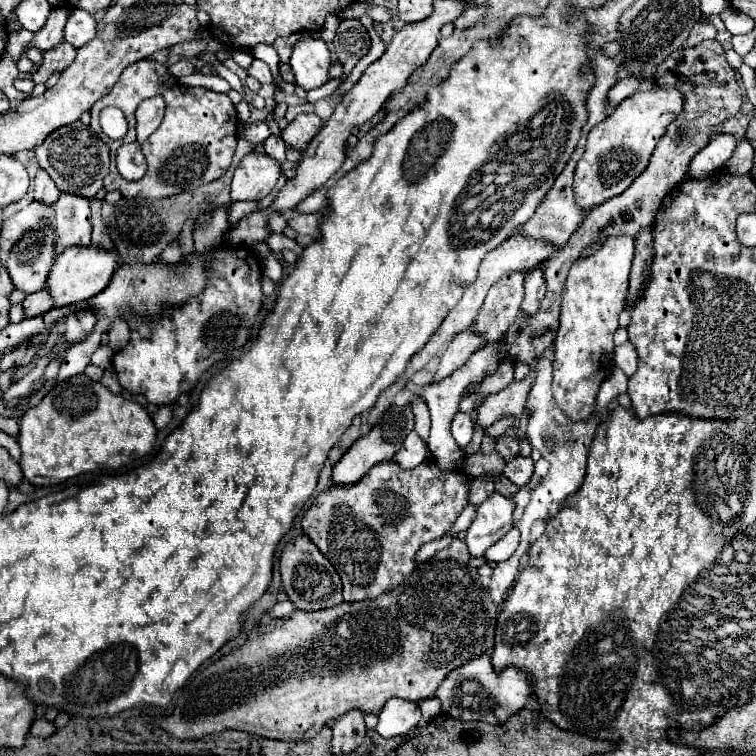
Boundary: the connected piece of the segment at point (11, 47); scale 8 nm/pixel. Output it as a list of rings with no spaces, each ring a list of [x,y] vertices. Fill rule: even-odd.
[[[21,29],[19,32],[12,32],[8,36],[6,52],[15,58],[17,62],[22,54],[23,47],[28,46],[34,37],[34,33]]]

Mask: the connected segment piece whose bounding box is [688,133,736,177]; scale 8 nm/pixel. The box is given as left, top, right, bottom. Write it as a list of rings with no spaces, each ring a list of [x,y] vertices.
[[[728,133],[714,135],[712,141],[708,143],[708,147],[702,149],[692,159],[688,175],[690,177],[706,177],[706,175],[718,173],[726,165],[726,161],[730,159],[734,147],[736,147],[736,139],[732,135],[728,135]]]

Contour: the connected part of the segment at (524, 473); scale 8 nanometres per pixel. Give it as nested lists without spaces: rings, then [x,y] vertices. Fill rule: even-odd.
[[[516,456],[503,469],[503,474],[519,487],[526,485],[534,473],[534,461],[531,457]]]

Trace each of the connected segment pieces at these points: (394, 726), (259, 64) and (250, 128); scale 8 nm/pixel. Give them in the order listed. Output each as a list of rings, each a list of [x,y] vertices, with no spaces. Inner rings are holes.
[[[388,699],[378,715],[376,733],[386,739],[396,735],[408,735],[418,725],[420,717],[422,715],[418,703],[406,699]]]
[[[254,59],[254,63],[252,63],[252,65],[250,65],[250,69],[248,69],[248,75],[256,77],[262,85],[272,83],[272,73],[270,73],[270,69],[268,69],[268,65],[266,65],[264,61]]]
[[[256,121],[256,123],[244,125],[242,135],[250,145],[260,145],[260,143],[264,143],[264,139],[270,137],[270,131],[268,131],[266,121]]]

